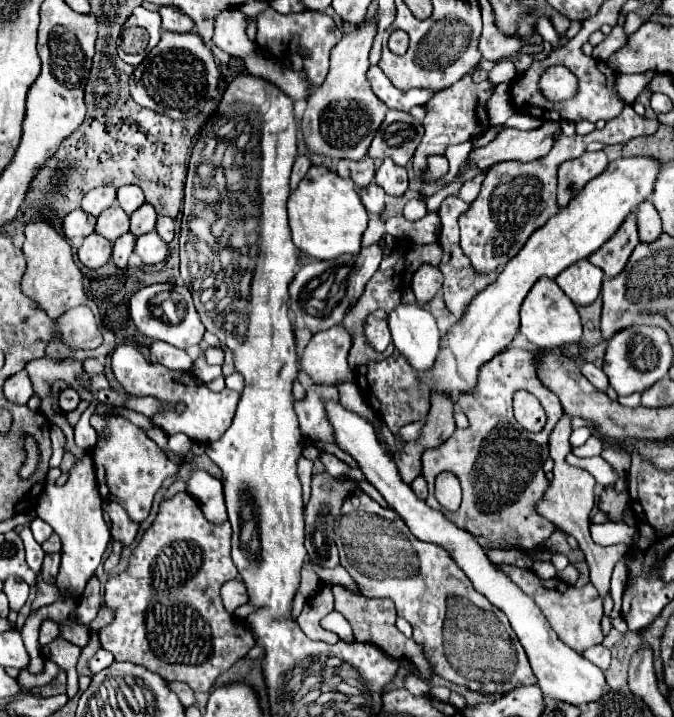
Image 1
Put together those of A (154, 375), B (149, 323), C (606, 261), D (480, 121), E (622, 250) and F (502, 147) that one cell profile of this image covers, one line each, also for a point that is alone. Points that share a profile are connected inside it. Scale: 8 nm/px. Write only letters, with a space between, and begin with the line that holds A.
A
B
C E
D
F

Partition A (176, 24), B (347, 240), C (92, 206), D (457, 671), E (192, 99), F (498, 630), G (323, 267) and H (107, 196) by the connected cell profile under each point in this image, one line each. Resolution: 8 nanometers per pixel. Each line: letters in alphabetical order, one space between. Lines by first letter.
A
B
C H
D F
E
G

